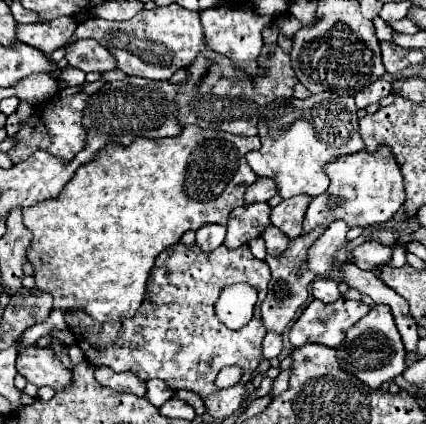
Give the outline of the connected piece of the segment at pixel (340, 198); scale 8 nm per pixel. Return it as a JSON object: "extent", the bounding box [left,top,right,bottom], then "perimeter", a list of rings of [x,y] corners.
{"extent":[304,145,406,233],"perimeter":[[[386,145],[378,147],[374,153],[360,151],[330,161],[324,165],[324,173],[330,179],[330,185],[322,195],[318,195],[318,199],[308,205],[304,217],[304,233],[318,225],[330,225],[334,219],[342,219],[350,227],[368,227],[380,221],[386,223],[396,215],[406,199],[402,173]]]}

